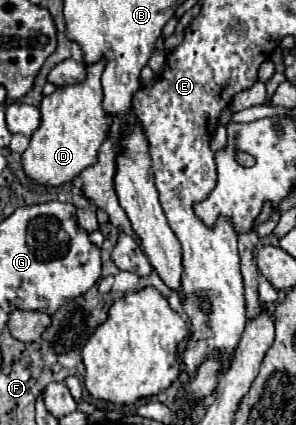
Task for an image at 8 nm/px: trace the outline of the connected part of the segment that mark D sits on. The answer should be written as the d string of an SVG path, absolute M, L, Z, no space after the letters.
M102 57L100 61L86 65L84 81L68 87L58 87L52 95L42 99L42 123L30 137L30 147L22 153L24 173L32 181L56 187L66 181L72 181L82 169L96 163L98 149L108 137L108 129L112 125L112 115L108 115L102 107L100 75L104 67L106 59Z

